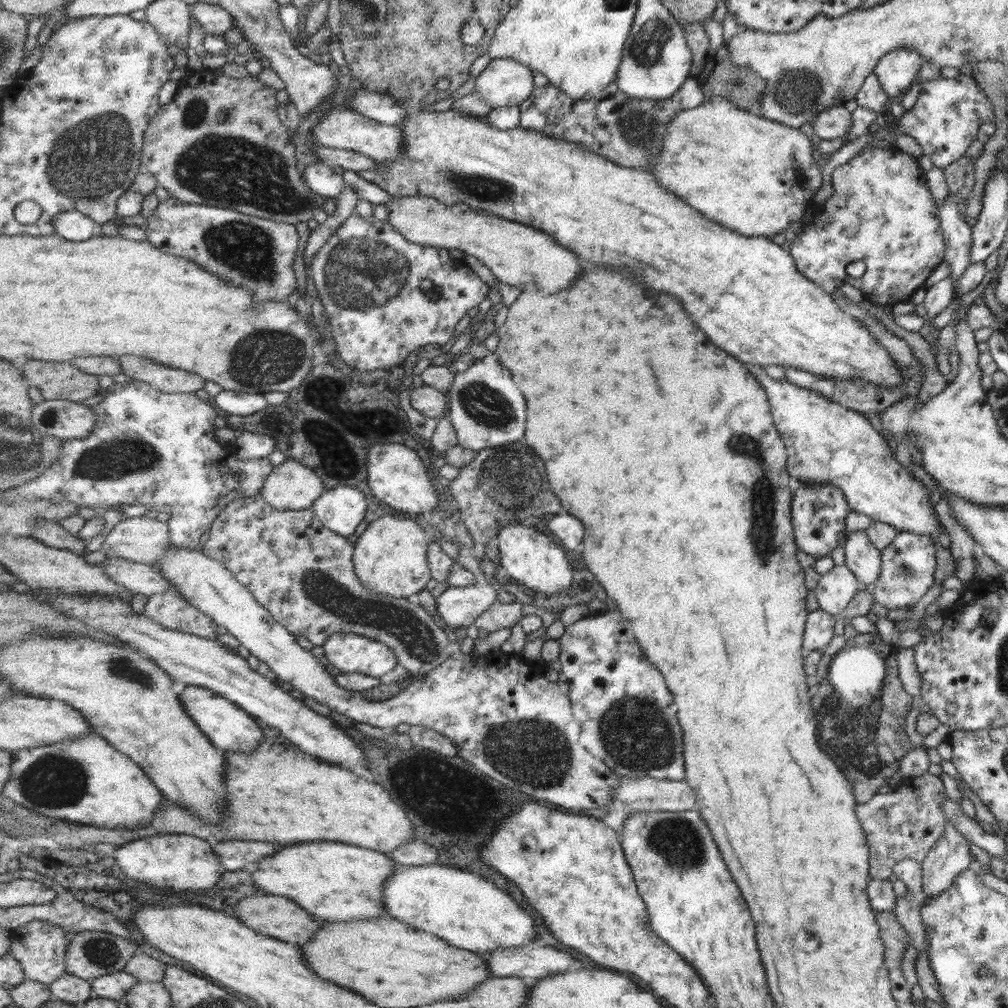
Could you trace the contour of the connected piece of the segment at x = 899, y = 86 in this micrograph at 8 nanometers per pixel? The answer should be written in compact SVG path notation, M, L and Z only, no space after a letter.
M895 48L882 56L872 72L887 96L897 96L915 83L921 62L916 50Z

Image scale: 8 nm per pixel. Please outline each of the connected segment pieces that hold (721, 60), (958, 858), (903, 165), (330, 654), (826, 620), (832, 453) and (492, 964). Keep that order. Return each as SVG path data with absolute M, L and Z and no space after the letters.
M726 46L709 52L703 73L697 81L706 100L720 96L737 108L749 112L759 108L758 100L764 92L764 81L755 72L731 64Z
M952 822L944 824L941 836L920 862L921 903L923 897L939 894L952 883L957 874L973 865L968 844L968 840Z
M896 147L889 149L865 148L851 160L836 166L829 177L833 192L821 206L821 212L812 216L809 226L790 244L785 245L793 259L797 272L806 280L820 287L828 281L849 281L845 266L855 260L865 263L865 271L857 281L850 281L858 288L866 302L887 305L909 302L918 286L929 277L931 271L942 262L945 245L939 226L938 207L929 194L923 170L916 159Z
M353 633L335 634L322 648L328 661L343 673L360 672L379 678L398 663L398 656L390 646Z
M820 609L807 614L800 650L803 657L811 651L820 651L828 643L828 640L833 636L833 626L836 619Z
M764 373L755 375L766 391L766 399L772 416L773 426L780 437L786 452L786 470L789 477L805 483L829 482L837 487L847 503L847 509L869 517L871 521L884 523L897 531L912 532L921 536L939 536L939 520L931 507L929 493L921 482L914 479L910 471L899 465L887 447L883 435L869 423L868 415L852 411L840 404L828 401L818 392L799 388L785 379L771 379Z
M529 943L526 945L514 946L511 948L498 948L492 953L485 953L483 958L489 962L489 969L493 973L493 977L518 977L527 982L529 987L533 987L539 980L553 976L558 972L569 970L569 968L579 968L583 966L583 962L575 959L565 952L555 952L555 948L547 948L547 946L539 946L538 943Z

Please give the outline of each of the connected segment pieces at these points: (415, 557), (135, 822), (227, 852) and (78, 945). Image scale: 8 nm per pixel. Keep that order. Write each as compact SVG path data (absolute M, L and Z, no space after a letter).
M381 516L367 526L357 538L355 570L367 588L395 598L419 594L432 578L427 532L413 518Z
M95 733L57 744L43 745L43 748L29 748L27 770L19 776L11 776L2 793L11 797L18 805L52 819L116 829L132 829L151 822L165 800L164 794L150 776L147 776L141 765Z
M245 840L220 841L213 846L227 872L256 867L259 860L271 856L281 847L283 845L279 843Z
M107 931L71 932L70 937L66 954L67 973L89 981L124 971L135 954L139 953L137 943Z

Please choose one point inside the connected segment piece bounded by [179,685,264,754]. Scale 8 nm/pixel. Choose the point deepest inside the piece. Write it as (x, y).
(230, 728)

